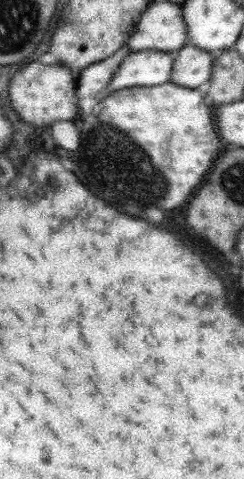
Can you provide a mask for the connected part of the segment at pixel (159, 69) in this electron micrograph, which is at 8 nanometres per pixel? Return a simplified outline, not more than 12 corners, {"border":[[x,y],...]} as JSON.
{"border":[[129,52],[96,99],[169,82],[172,53]]}

